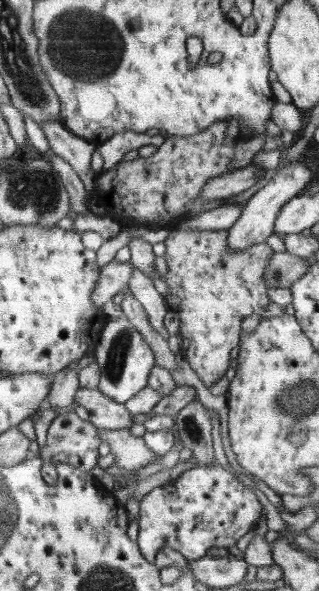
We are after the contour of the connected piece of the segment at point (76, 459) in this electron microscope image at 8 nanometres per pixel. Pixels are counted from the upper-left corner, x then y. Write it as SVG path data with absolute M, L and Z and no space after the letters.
M72 408L65 409L60 412L60 415L51 423L47 444L41 447L40 457L44 458L44 481L48 485L55 486L58 482L58 464L67 463L90 473L94 467L98 465L100 459L100 429L94 423L82 419Z

